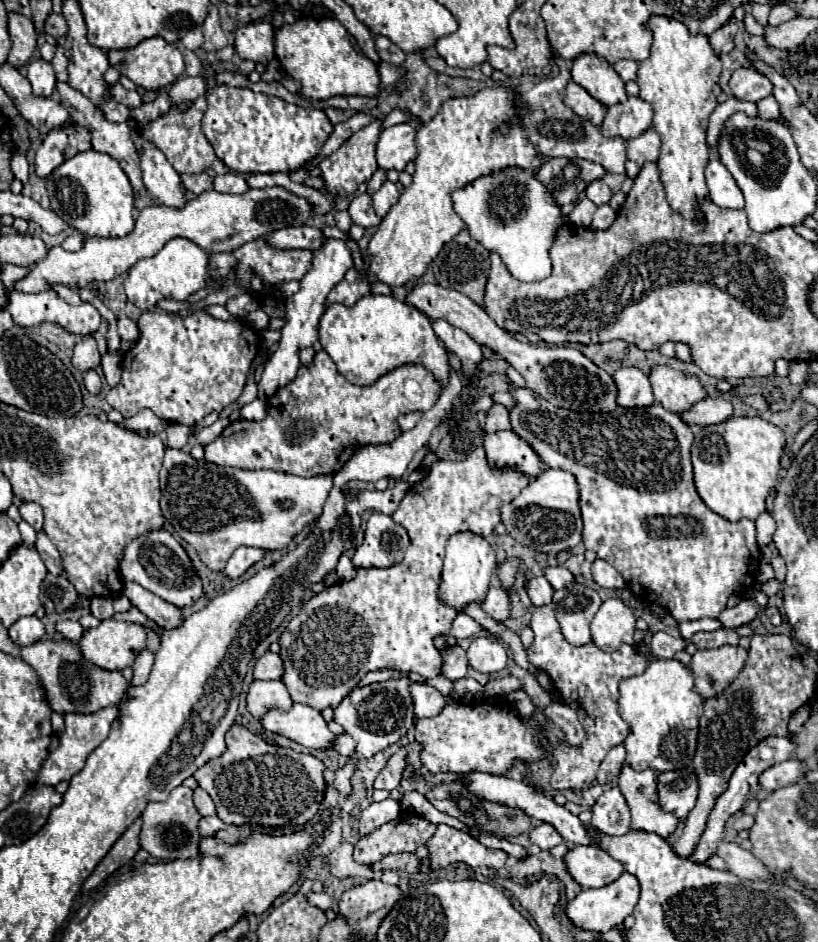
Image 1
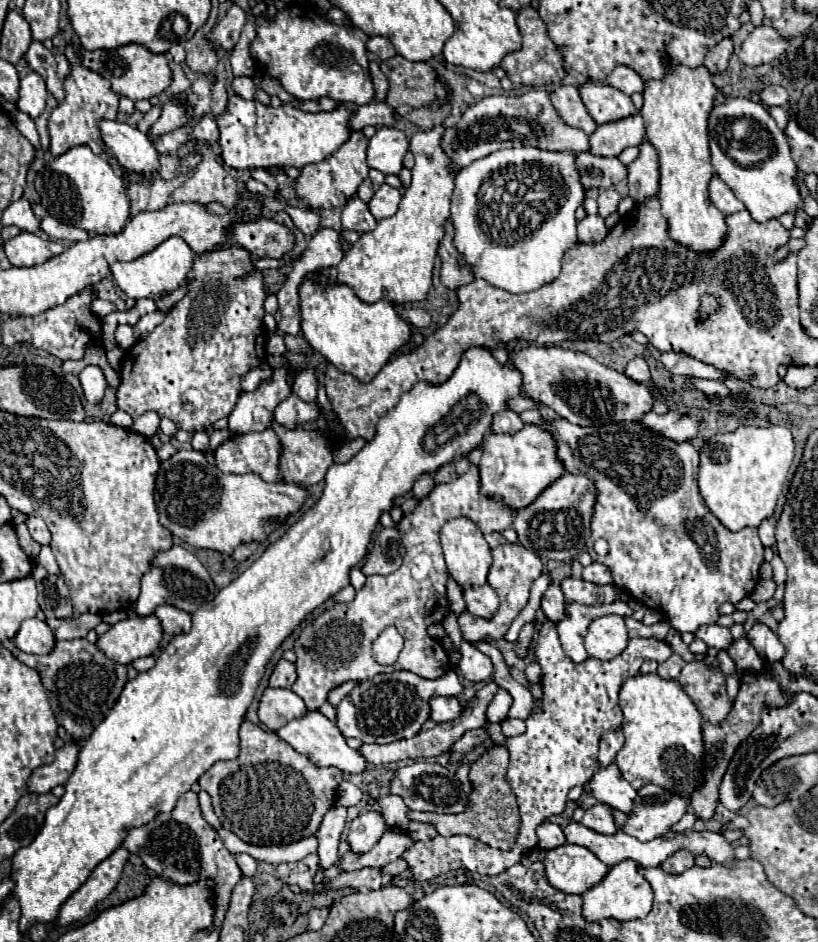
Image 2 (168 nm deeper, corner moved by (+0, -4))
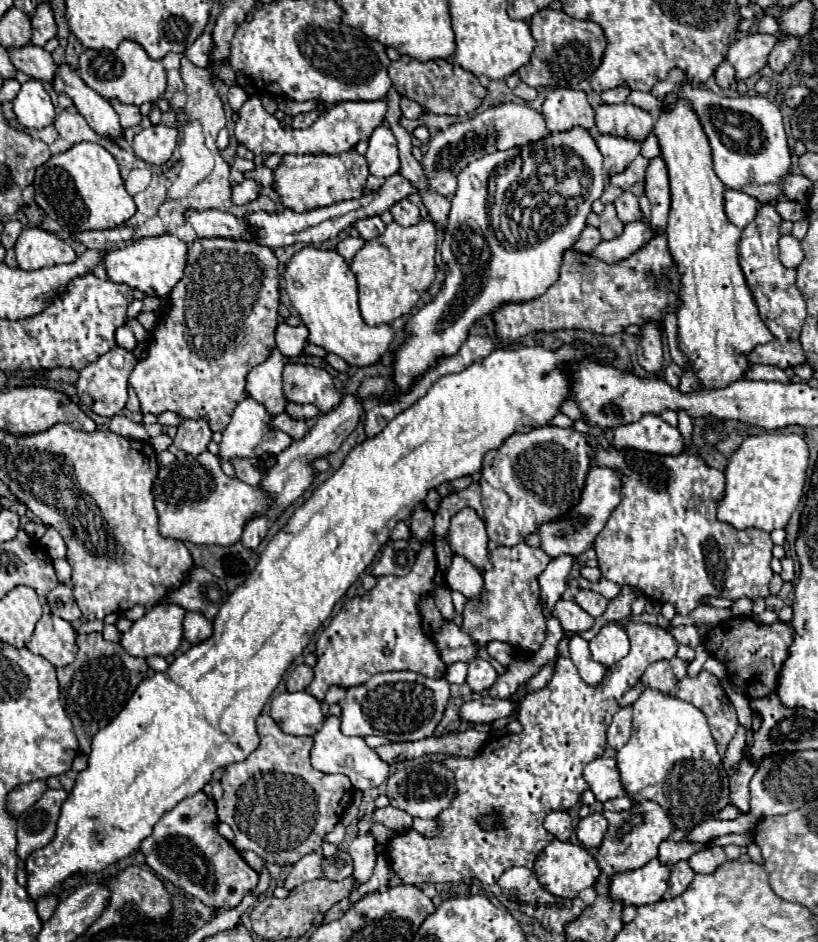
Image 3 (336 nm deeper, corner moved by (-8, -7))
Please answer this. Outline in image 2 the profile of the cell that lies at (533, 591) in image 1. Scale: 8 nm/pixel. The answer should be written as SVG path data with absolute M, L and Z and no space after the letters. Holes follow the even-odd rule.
M550 584L542 596L542 612L550 622L562 622L566 618L566 598L558 584Z

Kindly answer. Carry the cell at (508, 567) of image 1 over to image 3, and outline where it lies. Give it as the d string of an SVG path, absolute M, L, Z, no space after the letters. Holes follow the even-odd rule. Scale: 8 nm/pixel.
M520 543L514 547L496 547L490 553L490 561L492 571L482 575L486 583L486 597L466 603L462 631L466 631L482 647L490 641L506 641L518 653L536 653L546 635L546 619L538 601L538 577L548 567L550 557L540 547Z

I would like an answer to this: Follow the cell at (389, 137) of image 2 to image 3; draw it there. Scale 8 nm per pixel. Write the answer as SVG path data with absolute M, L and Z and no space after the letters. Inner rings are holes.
M376 127L370 135L370 145L366 151L366 161L370 167L370 173L376 177L390 177L398 173L400 169L400 157L398 157L398 145L396 137L388 127Z

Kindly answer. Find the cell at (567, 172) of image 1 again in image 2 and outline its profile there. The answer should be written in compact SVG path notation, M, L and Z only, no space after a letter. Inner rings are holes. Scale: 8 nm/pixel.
M588 152L578 154L576 164L584 188L612 188L618 182L622 182L628 174L626 166L618 158L602 158L592 156Z

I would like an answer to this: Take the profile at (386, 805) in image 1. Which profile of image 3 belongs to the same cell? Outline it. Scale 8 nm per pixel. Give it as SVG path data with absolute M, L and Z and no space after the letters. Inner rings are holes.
M362 833L358 835L350 847L348 847L348 853L352 855L354 859L354 879L358 883L366 883L374 871L374 865L376 865L376 837L374 833Z

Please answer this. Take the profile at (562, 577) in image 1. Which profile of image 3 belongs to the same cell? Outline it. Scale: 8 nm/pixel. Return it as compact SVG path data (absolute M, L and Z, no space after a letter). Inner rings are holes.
M580 589L576 595L576 603L592 617L600 617L608 607L608 599L592 589Z

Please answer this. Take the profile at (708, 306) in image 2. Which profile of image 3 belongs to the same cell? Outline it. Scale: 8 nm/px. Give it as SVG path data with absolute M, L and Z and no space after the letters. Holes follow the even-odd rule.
M680 99L676 101L676 105L672 105L672 109L662 109L662 115L658 117L654 125L654 135L658 137L662 159L666 161L668 175L670 175L672 205L670 205L670 215L668 215L666 237L668 237L670 253L682 275L682 289L680 289L682 305L676 313L678 315L678 343L680 343L680 349L694 363L702 389L726 387L742 379L742 373L748 369L746 353L752 351L758 343L768 343L772 339L772 333L760 321L752 293L738 265L738 243L740 243L742 231L736 225L732 225L724 213L722 193L726 187L714 173L708 137L704 137L704 129L696 113L692 113L692 105Z

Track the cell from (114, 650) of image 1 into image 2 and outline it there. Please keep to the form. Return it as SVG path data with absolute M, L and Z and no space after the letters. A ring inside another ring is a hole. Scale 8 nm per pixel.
M150 614L144 618L126 618L116 622L104 636L98 638L98 646L114 662L130 664L136 658L154 654L160 640L162 624L154 614Z

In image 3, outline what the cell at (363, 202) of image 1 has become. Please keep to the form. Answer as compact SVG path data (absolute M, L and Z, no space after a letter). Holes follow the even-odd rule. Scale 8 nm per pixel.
M374 215L374 217L364 217L364 219L356 221L354 227L360 231L362 239L366 239L366 241L368 241L368 239L374 239L374 237L378 237L378 235L382 235L384 229L386 229L386 225L382 223L382 219L380 219L378 215Z

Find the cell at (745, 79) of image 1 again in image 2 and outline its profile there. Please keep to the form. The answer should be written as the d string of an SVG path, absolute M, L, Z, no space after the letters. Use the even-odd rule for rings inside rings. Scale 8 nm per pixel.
M766 86L762 90L762 102L766 106L786 106L790 102L790 96L782 86Z

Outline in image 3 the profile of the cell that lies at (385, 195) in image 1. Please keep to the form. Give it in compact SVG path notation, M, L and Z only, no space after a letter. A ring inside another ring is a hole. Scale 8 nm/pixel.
M402 199L402 201L398 201L396 205L392 205L392 207L390 207L390 213L392 213L394 221L396 221L398 225L402 225L402 227L408 227L408 225L414 225L414 223L420 221L420 211L418 211L418 207L416 207L412 201L408 201L408 199Z

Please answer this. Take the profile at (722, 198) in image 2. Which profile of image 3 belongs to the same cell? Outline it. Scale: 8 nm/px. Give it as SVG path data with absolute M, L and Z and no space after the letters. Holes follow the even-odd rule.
M726 189L726 191L724 191L724 207L726 207L728 219L730 219L736 227L744 229L744 227L754 219L760 203L758 203L754 197L746 195L746 193Z

